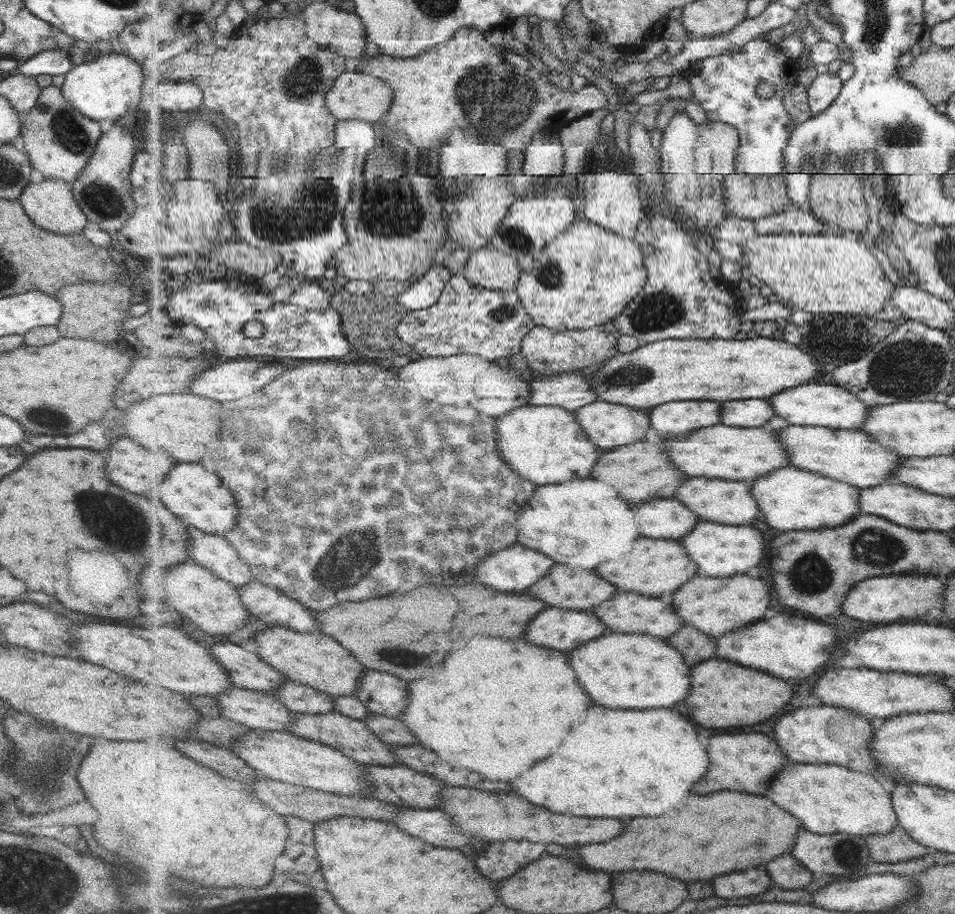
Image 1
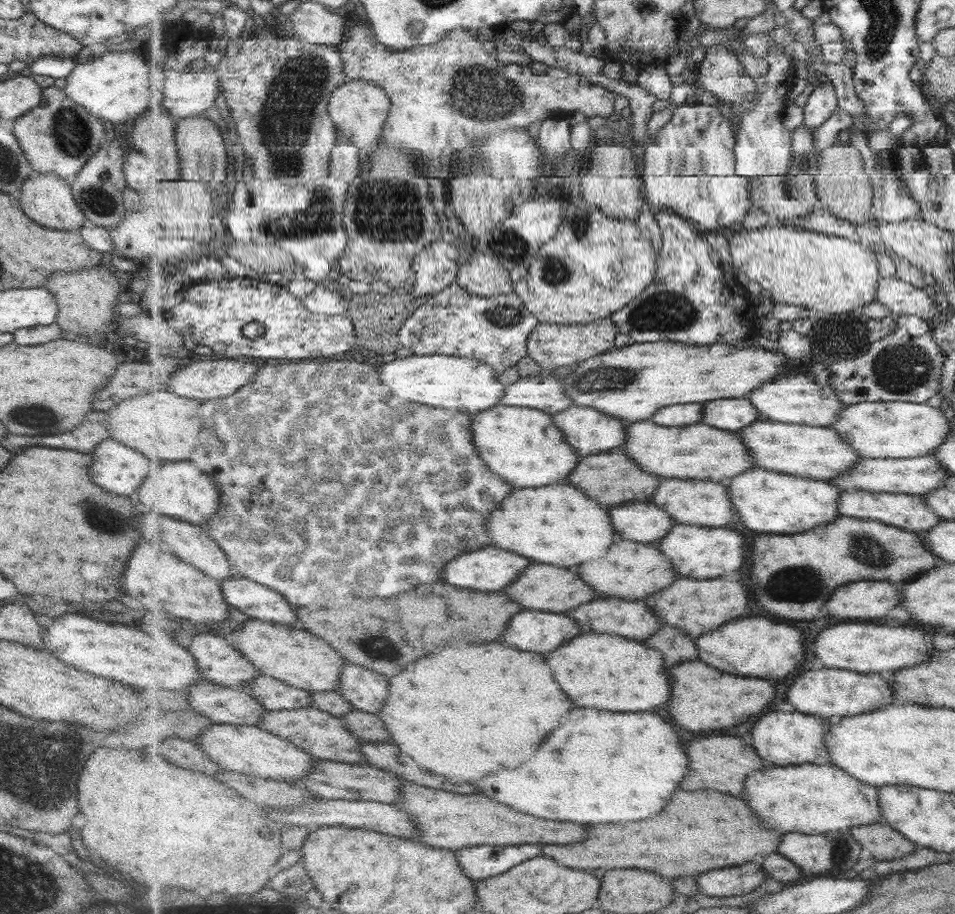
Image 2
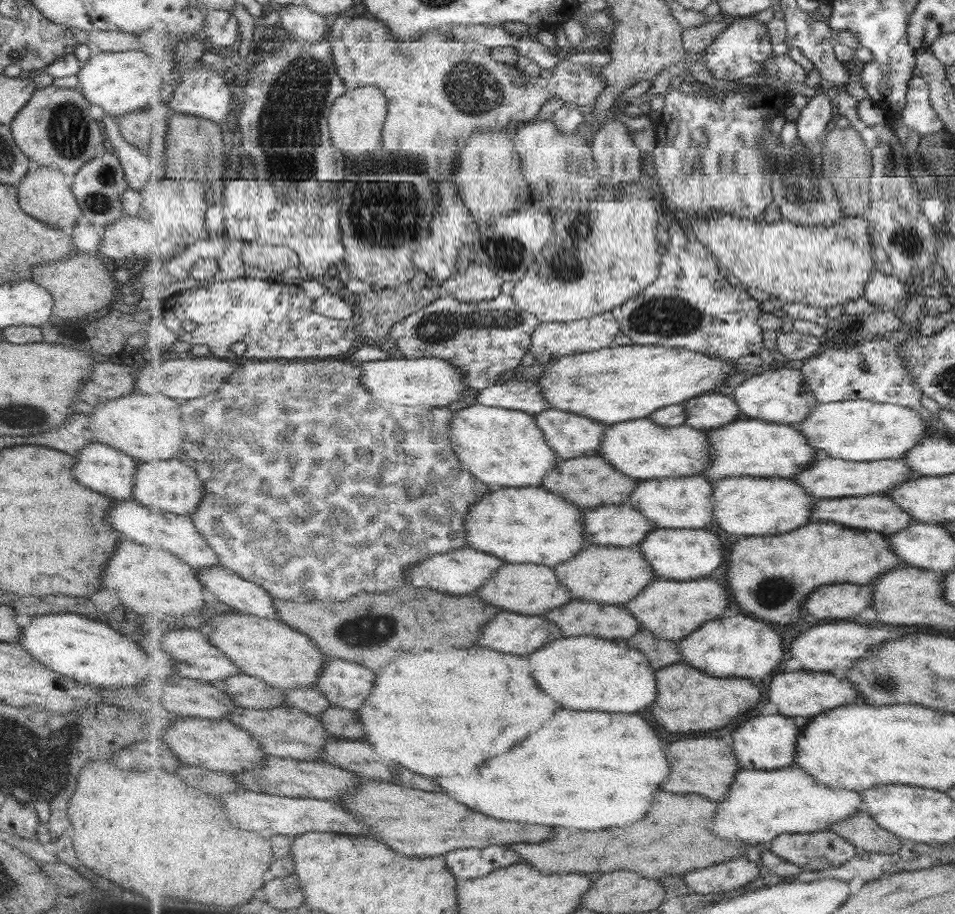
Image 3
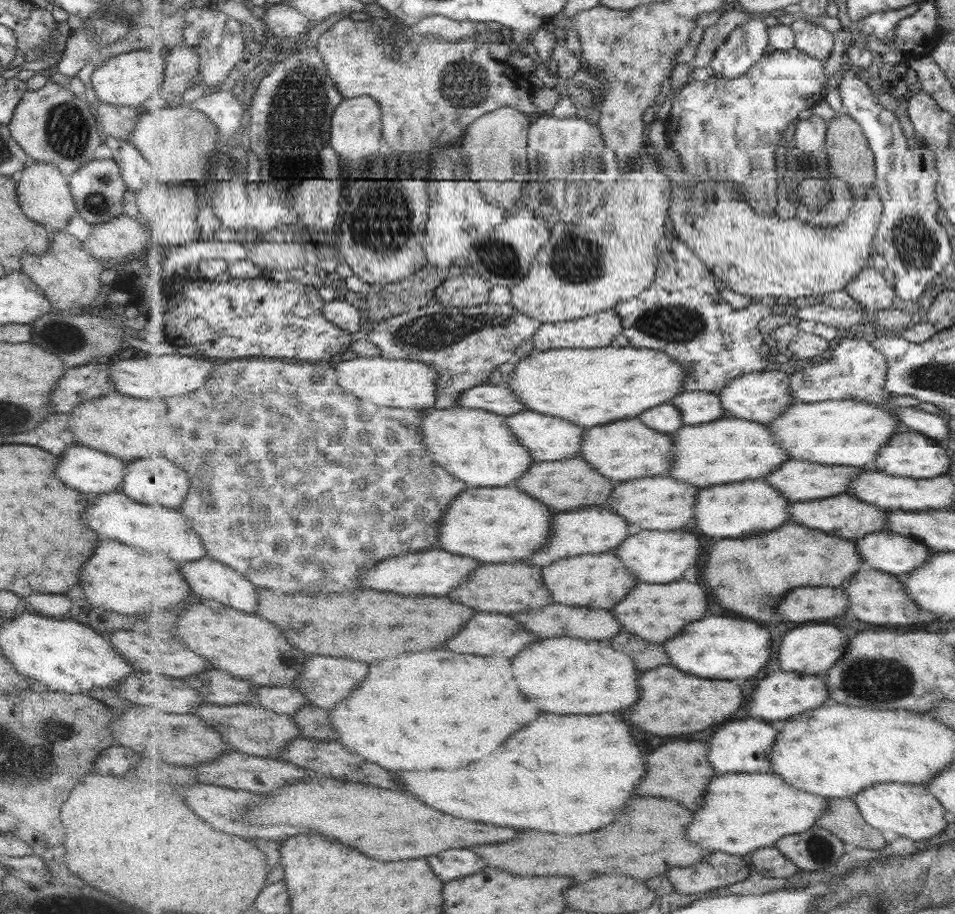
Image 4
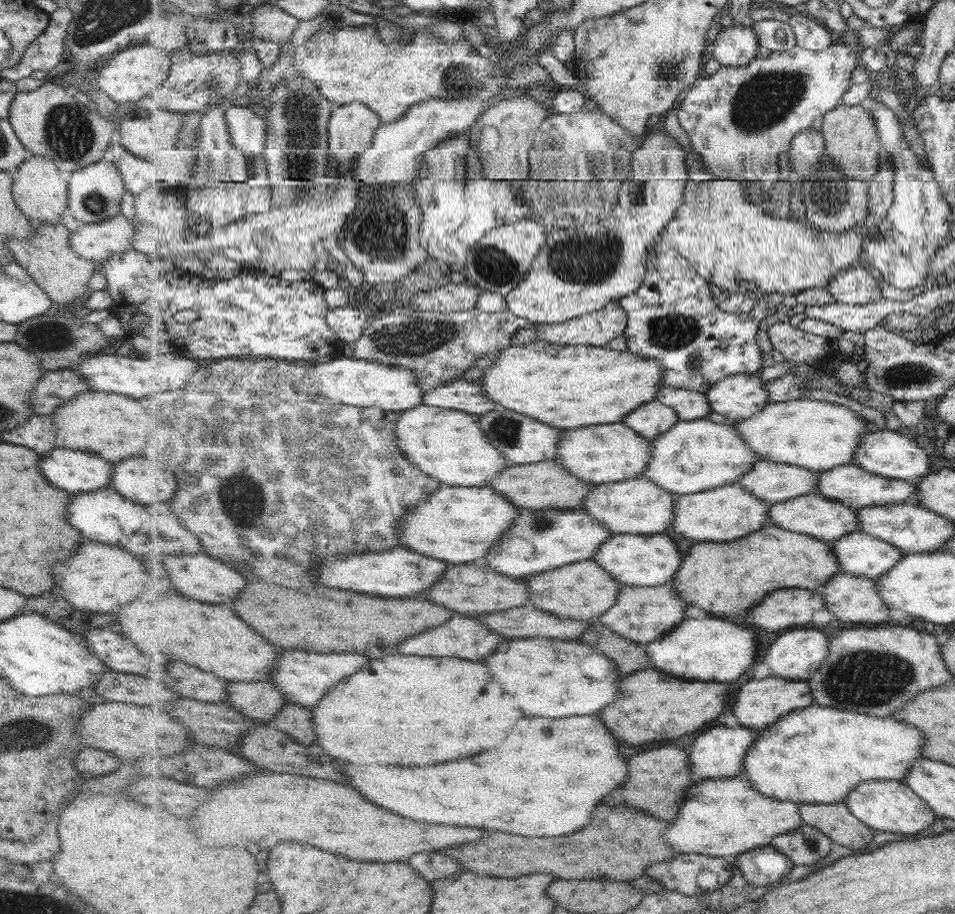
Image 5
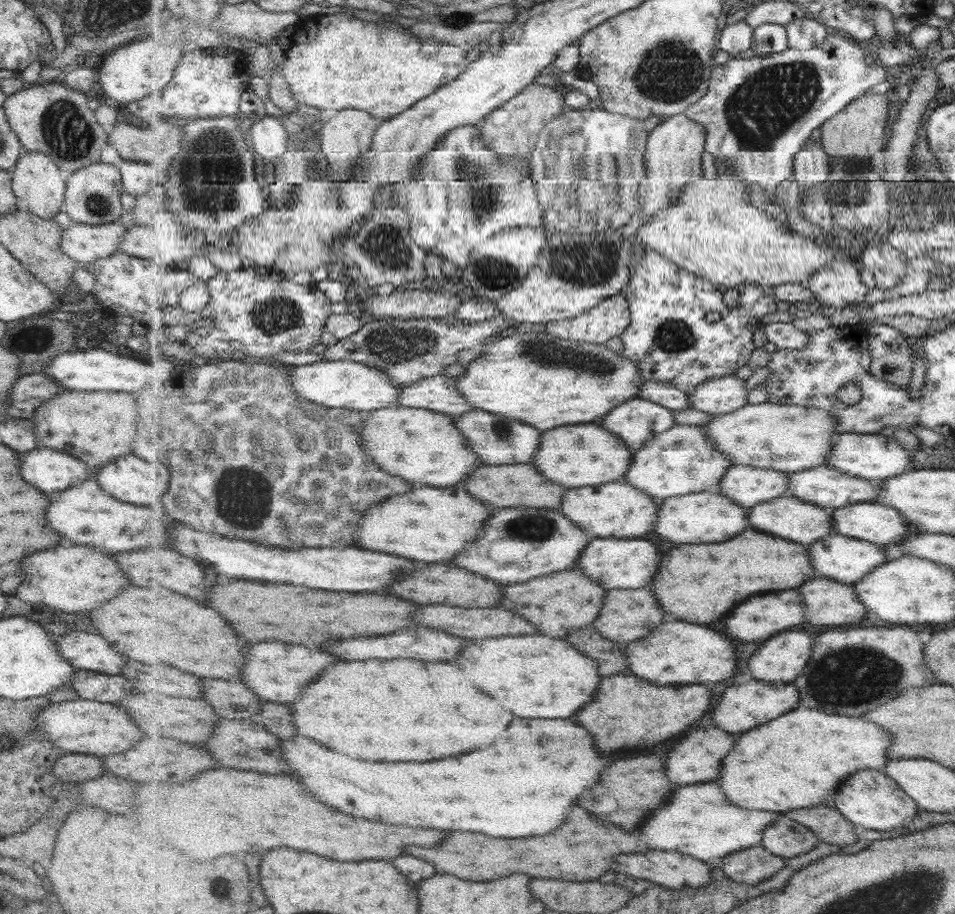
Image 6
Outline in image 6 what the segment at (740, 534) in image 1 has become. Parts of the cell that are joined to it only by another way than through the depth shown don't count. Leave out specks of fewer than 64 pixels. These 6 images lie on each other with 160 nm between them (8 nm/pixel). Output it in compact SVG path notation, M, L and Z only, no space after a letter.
M593 537L588 548L582 552L575 568L589 578L597 578L597 582L605 588L645 588L653 584L655 574L661 564L661 549L648 539L620 539L615 537Z

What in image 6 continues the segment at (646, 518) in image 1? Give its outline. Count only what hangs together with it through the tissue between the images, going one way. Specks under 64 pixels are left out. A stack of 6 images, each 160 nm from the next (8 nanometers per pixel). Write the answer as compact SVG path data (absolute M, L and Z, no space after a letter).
M521 507L494 509L484 532L449 564L493 579L502 585L526 583L537 577L577 566L593 536L560 509Z

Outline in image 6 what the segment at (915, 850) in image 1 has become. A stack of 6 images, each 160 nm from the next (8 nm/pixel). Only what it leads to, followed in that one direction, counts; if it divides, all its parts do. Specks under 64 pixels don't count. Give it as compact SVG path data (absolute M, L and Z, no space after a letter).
M819 805L801 807L785 813L787 817L808 827L820 840L835 845L850 845L857 842L857 834L851 822L837 807Z

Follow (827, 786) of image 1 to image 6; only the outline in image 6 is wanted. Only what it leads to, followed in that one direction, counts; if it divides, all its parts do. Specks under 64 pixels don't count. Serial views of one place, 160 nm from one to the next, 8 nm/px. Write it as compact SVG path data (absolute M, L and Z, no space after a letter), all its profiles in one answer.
M717 782L697 783L674 788L669 798L669 806L652 812L649 822L643 823L641 834L645 834L650 849L674 851L709 862L713 858L729 857L732 853L762 845L765 829L777 819L781 813L770 810L746 809L733 804L722 786Z

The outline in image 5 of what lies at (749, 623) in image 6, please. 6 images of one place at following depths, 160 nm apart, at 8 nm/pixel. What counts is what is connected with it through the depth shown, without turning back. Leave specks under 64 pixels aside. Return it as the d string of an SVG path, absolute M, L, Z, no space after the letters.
M793 587L793 590L775 590L765 598L757 610L753 610L753 624L767 630L777 632L791 626L807 624L813 620L817 610L827 608L821 590L809 590Z

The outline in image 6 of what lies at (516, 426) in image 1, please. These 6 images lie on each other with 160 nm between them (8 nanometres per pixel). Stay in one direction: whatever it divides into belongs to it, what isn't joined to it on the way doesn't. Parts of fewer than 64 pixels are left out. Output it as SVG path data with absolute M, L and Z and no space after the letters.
M403 406L388 407L367 412L366 420L360 428L362 445L379 466L391 476L401 476L403 480L412 482L415 486L432 486L440 489L459 487L467 481L473 472L482 465L480 456L474 453L468 445L465 435L456 427L454 417L433 410L403 408Z

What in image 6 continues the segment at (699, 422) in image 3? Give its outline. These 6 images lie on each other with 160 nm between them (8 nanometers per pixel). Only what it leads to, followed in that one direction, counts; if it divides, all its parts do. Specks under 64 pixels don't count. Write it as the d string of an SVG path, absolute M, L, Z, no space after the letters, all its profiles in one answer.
M644 381L639 397L661 404L661 406L668 407L669 410L673 411L691 409L690 395L679 387L671 386L666 382Z

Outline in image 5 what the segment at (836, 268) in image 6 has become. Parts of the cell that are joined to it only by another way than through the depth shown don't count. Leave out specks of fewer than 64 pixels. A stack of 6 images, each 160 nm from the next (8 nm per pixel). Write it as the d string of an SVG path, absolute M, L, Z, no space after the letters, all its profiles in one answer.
M864 264L842 270L827 290L835 301L843 304L866 305L881 300L881 288Z

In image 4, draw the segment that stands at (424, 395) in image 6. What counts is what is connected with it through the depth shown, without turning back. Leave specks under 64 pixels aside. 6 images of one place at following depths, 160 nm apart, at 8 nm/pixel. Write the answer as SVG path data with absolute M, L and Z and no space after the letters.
M506 383L497 385L474 386L466 390L459 398L459 406L475 410L487 410L487 412L500 415L513 416L525 410L525 404L517 400L518 396Z

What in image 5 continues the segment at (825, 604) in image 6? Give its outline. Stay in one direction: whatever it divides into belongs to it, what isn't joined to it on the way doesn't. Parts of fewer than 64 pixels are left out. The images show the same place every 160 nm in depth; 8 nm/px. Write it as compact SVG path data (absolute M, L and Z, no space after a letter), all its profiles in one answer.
M841 571L834 574L832 580L821 588L828 604L827 610L835 616L839 622L873 622L881 624L891 619L890 606L881 598L876 581L869 577L863 577Z

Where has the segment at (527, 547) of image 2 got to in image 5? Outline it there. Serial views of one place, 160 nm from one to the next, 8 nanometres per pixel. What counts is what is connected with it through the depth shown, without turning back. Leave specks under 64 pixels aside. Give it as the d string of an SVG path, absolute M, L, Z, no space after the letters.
M443 485L398 526L400 546L451 565L483 563L520 516L520 508L493 487Z

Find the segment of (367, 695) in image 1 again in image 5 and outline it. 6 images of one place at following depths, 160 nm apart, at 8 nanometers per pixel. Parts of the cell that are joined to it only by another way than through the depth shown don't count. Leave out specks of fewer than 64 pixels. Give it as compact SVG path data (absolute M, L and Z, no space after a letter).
M287 650L283 652L281 666L277 666L270 682L286 696L288 702L313 710L334 686L343 682L345 678L353 676L355 672L359 672L367 662L369 658L361 654L317 654L317 652L307 652L307 650Z

